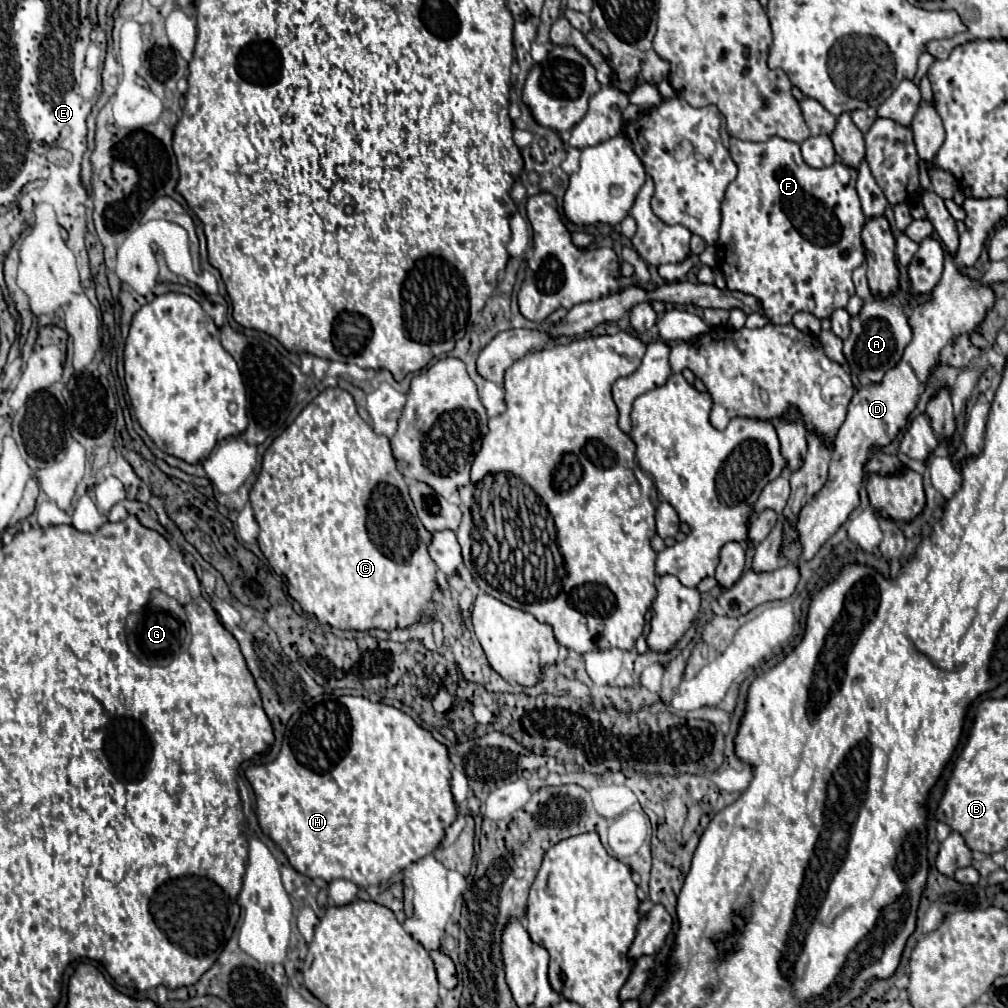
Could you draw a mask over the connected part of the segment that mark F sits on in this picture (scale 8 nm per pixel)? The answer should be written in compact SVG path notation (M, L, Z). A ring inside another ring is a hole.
M778 136L766 140L766 142L744 142L738 138L730 140L730 156L738 166L738 176L736 180L730 182L726 196L722 200L722 226L720 226L720 238L716 242L716 260L718 268L722 270L728 290L752 294L754 298L760 298L760 306L764 306L762 314L770 320L770 324L790 324L792 316L800 310L814 314L816 318L824 320L828 318L836 308L844 308L848 304L848 298L854 294L854 284L852 284L852 272L864 262L864 246L860 240L860 230L866 222L866 216L860 208L860 200L856 194L856 170L850 166L844 166L842 162L836 162L828 168L812 168L804 162L800 154L800 146L796 142L782 140Z

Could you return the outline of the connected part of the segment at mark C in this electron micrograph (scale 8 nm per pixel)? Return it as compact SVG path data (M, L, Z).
M326 388L326 392L318 394L292 422L286 432L282 432L272 446L264 454L262 470L258 474L256 484L250 490L250 504L254 510L254 518L260 526L258 534L258 546L270 566L286 576L288 582L288 594L300 604L300 608L306 614L314 614L320 622L326 622L334 628L342 630L370 630L370 628L382 628L382 630L394 630L404 628L420 620L421 613L428 603L431 603L434 590L436 590L436 566L432 558L428 556L428 540L430 532L424 530L422 522L416 516L412 498L408 494L408 486L404 482L404 476L396 470L396 460L392 456L390 440L384 435L374 434L374 430L358 416L354 398L350 392L342 388Z

